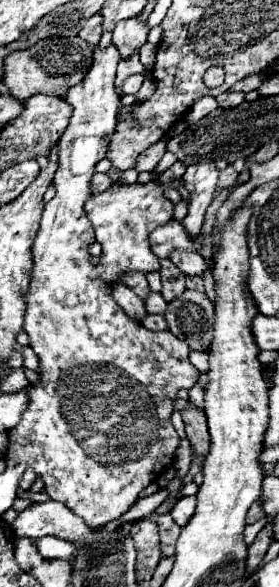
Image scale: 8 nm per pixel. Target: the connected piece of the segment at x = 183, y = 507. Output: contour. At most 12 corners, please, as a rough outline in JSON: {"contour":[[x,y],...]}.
{"contour":[[182,497],[170,515],[180,527],[196,511],[196,497]]}

